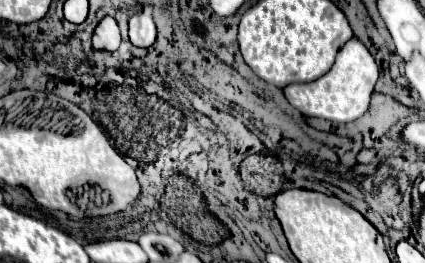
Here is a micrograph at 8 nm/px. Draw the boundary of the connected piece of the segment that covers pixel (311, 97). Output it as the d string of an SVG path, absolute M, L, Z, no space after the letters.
M352 38L344 44L344 48L338 52L334 66L330 72L314 82L306 84L288 84L284 88L284 94L288 102L308 118L324 118L332 122L352 122L358 120L370 104L370 96L374 92L374 84L378 80L380 72L378 66L372 58L372 54L366 50L366 46L358 40Z

